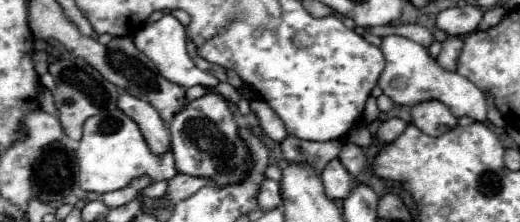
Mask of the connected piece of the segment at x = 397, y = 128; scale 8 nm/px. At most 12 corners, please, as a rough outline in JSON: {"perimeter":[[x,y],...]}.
{"perimeter":[[389,118],[379,126],[375,137],[391,143],[403,133],[405,124]]}

